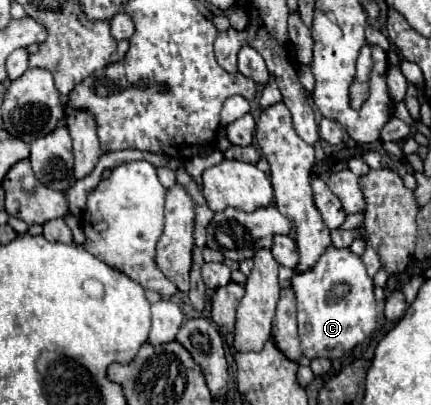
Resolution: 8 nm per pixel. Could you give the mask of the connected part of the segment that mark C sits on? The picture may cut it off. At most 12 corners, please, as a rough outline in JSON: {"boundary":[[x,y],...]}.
{"boundary":[[350,248],[296,272],[306,358],[374,332],[374,280]]}

